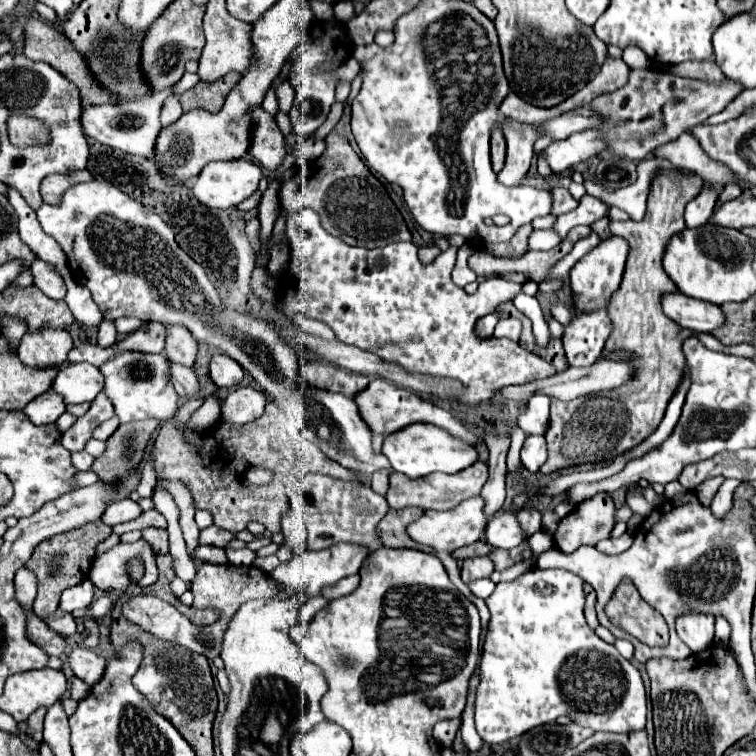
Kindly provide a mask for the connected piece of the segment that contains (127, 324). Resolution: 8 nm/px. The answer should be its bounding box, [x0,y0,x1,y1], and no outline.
[114,317,141,334]

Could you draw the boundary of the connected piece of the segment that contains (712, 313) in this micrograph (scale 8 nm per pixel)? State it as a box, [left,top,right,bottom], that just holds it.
[662,293,726,333]

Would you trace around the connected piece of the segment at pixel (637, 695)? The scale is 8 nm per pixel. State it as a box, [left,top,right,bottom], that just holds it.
[476,569,646,745]

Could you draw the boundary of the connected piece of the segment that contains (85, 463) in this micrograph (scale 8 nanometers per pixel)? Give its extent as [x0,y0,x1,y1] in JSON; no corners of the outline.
[72,451,94,471]

